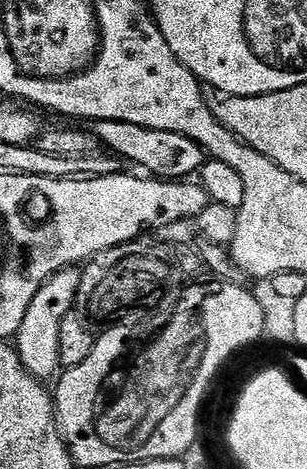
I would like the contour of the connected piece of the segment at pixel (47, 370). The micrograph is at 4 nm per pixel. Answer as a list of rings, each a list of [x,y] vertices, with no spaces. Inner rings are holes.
[[[63,268],[57,274],[51,274],[50,279],[40,288],[40,292],[36,292],[32,304],[28,304],[24,324],[20,324],[16,335],[16,349],[22,367],[34,378],[53,379],[59,373],[62,366],[60,328],[66,317],[75,309],[74,301],[77,300],[78,289],[82,286],[82,272],[78,268]]]

